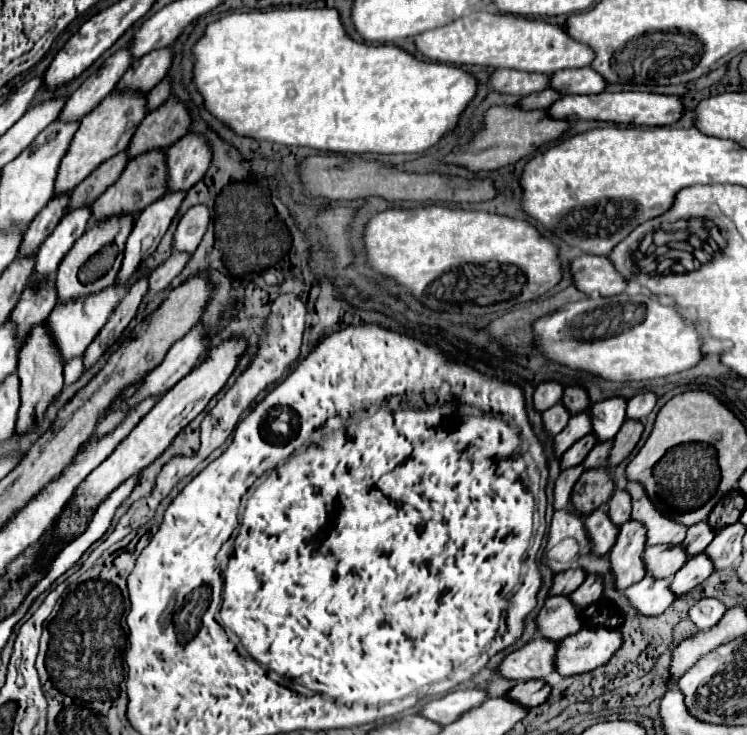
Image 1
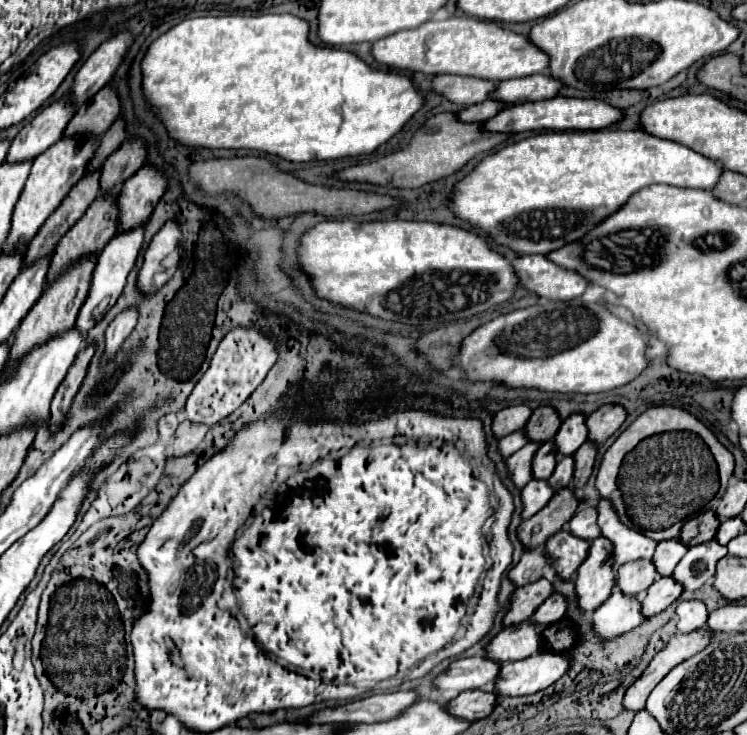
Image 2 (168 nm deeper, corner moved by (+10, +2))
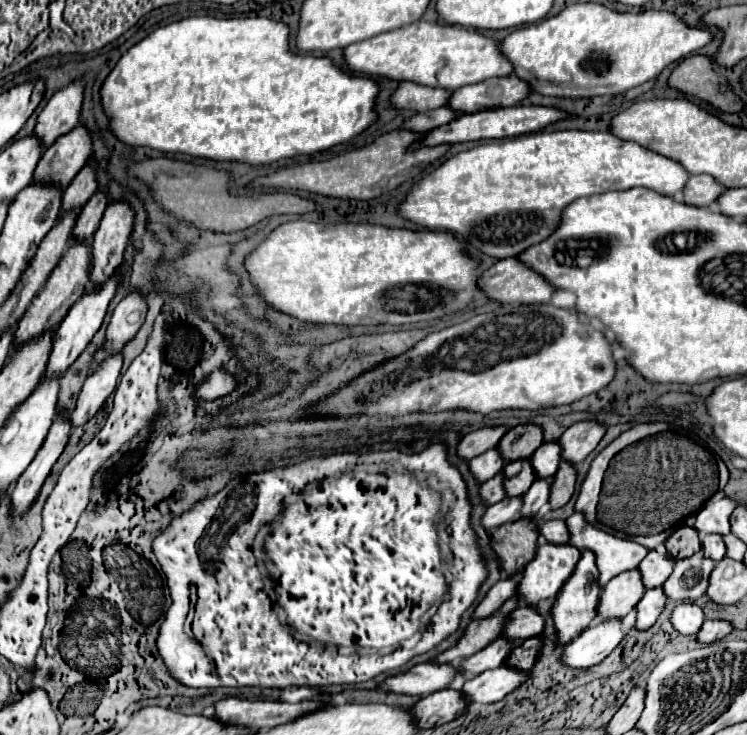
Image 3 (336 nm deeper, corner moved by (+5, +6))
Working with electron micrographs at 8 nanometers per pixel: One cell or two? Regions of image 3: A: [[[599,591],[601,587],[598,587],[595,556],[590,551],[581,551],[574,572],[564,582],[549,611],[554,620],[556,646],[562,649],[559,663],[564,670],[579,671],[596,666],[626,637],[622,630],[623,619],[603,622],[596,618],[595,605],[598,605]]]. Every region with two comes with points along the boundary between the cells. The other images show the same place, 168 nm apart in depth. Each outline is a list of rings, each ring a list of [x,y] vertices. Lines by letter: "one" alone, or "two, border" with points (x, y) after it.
A: two, border (596, 618), (578, 635), (562, 649)

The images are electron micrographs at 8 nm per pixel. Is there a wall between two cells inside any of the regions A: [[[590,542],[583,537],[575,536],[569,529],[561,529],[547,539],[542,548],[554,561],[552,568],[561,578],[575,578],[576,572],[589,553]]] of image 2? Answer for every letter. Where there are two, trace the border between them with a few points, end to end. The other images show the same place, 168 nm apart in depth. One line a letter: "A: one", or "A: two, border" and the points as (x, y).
A: one

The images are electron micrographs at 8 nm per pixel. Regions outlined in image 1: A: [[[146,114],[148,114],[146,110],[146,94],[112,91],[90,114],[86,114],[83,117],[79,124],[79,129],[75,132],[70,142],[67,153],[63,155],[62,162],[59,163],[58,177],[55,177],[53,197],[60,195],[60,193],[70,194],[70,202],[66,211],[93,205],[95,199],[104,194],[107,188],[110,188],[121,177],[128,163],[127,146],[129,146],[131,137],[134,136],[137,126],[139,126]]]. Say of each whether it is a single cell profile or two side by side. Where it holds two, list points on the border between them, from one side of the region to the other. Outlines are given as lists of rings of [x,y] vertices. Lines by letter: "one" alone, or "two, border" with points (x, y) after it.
A: two, border (125, 151), (116, 153), (101, 162), (70, 193)

